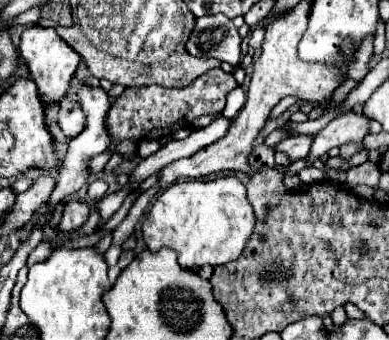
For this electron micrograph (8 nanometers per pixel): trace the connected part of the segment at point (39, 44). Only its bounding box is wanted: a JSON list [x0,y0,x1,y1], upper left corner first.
[19,26,81,108]

